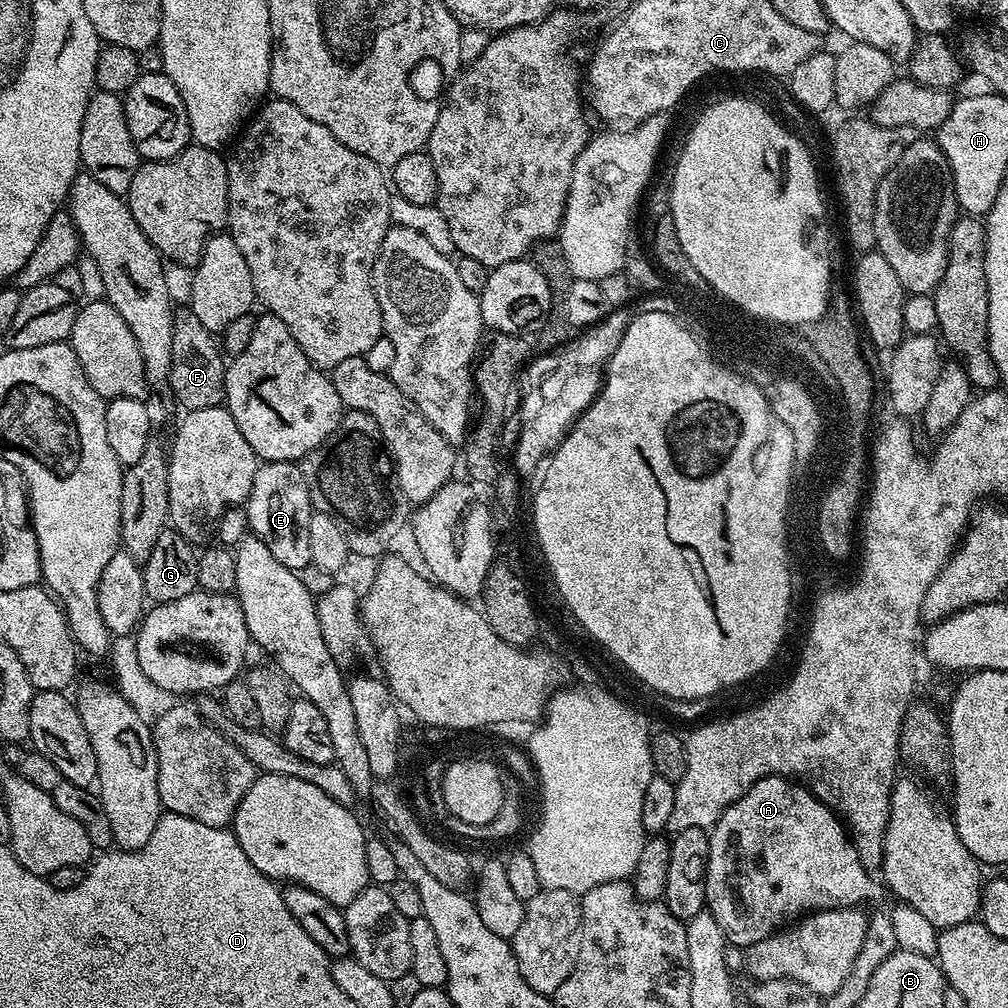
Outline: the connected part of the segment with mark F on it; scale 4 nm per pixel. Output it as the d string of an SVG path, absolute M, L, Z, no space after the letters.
M184 306L184 309L179 309L174 318L174 354L168 388L184 412L219 408L225 403L225 367L226 360L214 333L202 326L198 314L194 314L191 307Z

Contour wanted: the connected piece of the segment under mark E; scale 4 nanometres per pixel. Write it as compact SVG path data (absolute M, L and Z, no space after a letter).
M290 460L261 463L254 474L254 486L248 495L246 507L251 535L266 542L270 554L274 554L282 566L301 570L311 565L308 527L314 509L299 463Z

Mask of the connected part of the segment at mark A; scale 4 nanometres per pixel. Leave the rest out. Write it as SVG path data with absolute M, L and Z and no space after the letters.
M767 776L754 782L750 790L742 794L742 798L738 798L721 814L719 822L715 828L711 829L708 841L710 854L706 870L706 898L708 899L706 908L717 919L718 926L721 927L729 944L739 946L753 944L783 929L789 922L799 921L813 912L824 912L828 908L854 908L863 905L863 900L870 899L876 892L876 884L872 881L875 879L864 869L862 862L858 862L858 850L852 844L840 817L831 808L827 808L813 792L809 792L803 784L783 776Z

